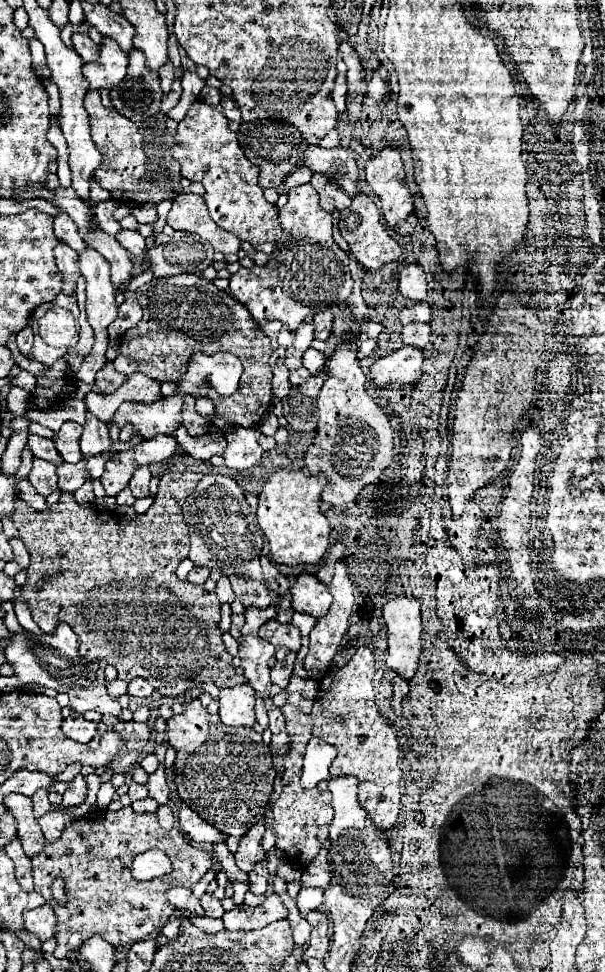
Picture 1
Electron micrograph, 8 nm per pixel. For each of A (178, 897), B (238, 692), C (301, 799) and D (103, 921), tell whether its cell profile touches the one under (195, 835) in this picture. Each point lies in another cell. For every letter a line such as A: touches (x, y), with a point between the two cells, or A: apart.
A: apart
B: apart
C: apart
D: touches (186, 836)

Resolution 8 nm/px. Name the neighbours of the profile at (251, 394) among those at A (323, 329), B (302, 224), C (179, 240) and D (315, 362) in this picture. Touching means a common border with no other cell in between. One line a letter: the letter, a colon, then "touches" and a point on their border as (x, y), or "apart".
A: apart
B: touches (245, 307)
C: touches (178, 274)
D: apart

